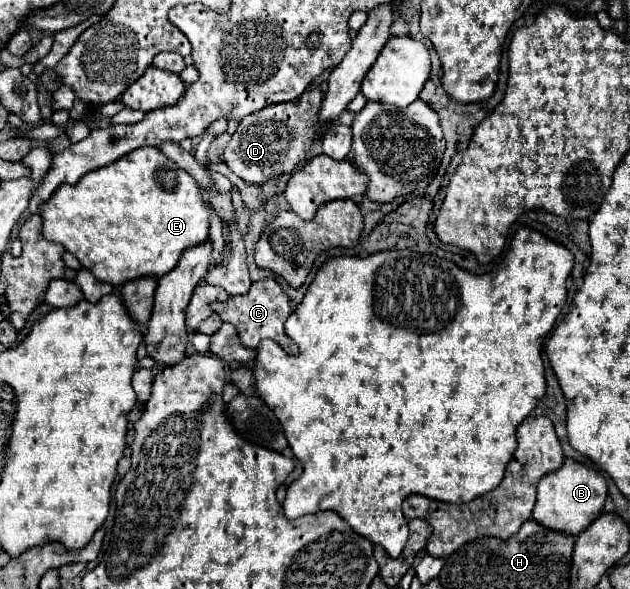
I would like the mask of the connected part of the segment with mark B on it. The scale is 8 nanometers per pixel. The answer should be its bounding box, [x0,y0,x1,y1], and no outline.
[532,459,608,537]

